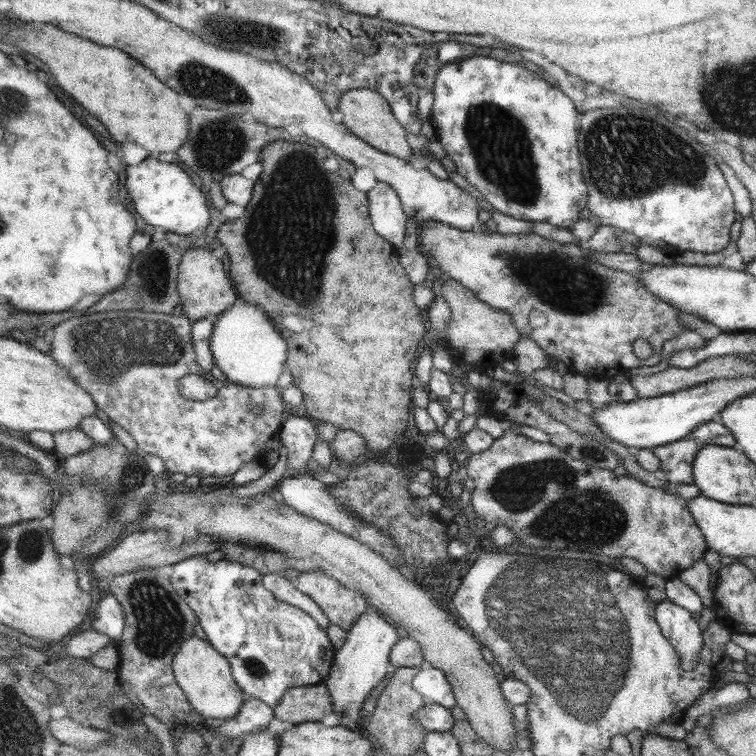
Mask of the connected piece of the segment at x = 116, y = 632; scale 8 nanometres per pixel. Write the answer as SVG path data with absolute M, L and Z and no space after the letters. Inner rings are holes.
M110 592L103 594L98 602L95 617L91 621L92 630L118 640L122 636L124 624L124 609L122 609L120 601Z

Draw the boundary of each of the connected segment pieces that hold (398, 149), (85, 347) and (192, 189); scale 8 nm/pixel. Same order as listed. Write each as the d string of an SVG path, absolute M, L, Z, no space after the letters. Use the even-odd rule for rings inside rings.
M366 88L345 91L338 102L338 110L344 114L344 125L349 127L355 135L365 139L378 150L385 151L386 154L411 162L412 148L406 140L406 128L398 122L398 118L394 117L392 106L377 91Z
M118 310L118 312L98 312L98 314L92 314L92 316L82 316L82 318L72 318L72 320L66 320L62 324L58 324L53 330L54 340L52 340L51 349L48 354L54 354L54 361L58 362L58 365L62 366L62 369L66 369L71 378L75 380L82 388L85 388L86 392L89 392L94 398L94 403L98 408L102 409L110 418L110 420L117 422L127 430L132 438L136 441L138 450L143 454L154 454L154 456L160 456L164 462L165 470L168 470L174 474L186 474L189 476L217 476L225 477L233 475L237 470L240 470L244 464L248 462L261 462L266 458L266 448L264 444L275 438L279 434L282 420L284 420L284 400L280 398L280 390L276 388L244 388L244 386L234 385L230 382L218 381L213 376L209 376L209 372L203 370L197 363L197 354L193 347L193 324L184 315L168 315L158 312L136 312L136 310ZM188 374L200 374L200 376L208 378L217 389L217 394L214 398L210 398L204 402L197 402L196 400L187 400L180 395L178 391L178 384L180 378ZM254 405L262 405L262 412L260 414L254 414L250 412L250 409Z
M154 158L144 160L140 166L128 166L126 188L132 194L136 212L150 224L162 226L168 232L176 234L196 234L210 224L210 208L208 200L198 186L192 184L190 176L174 164L164 164Z

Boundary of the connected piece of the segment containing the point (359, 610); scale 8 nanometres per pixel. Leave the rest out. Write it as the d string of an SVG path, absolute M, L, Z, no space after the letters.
M324 571L300 574L295 586L320 606L330 624L336 624L345 631L349 631L368 608L368 600L360 591L342 585Z

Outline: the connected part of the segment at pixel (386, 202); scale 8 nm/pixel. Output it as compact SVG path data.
M377 181L367 194L369 217L373 221L374 230L398 250L402 249L406 238L407 216L398 193L388 183Z

